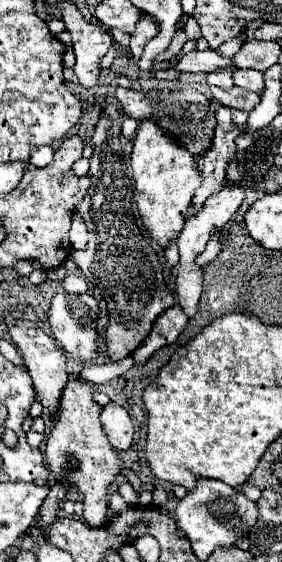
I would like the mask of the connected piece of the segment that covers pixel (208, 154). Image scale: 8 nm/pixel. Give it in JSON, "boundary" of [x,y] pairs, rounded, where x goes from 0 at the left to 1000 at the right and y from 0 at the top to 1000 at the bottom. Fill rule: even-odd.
{"boundary":[[[794,230],[759,233],[752,258],[738,262],[738,269],[723,269],[723,276],[702,286],[723,319],[716,319],[716,333],[688,347],[688,368],[681,368],[688,379],[716,368],[716,361],[745,347],[759,347],[773,340],[773,333],[794,329],[809,290],[816,290],[823,276],[837,276],[837,244],[844,240],[851,240],[851,233],[794,233]]]}

